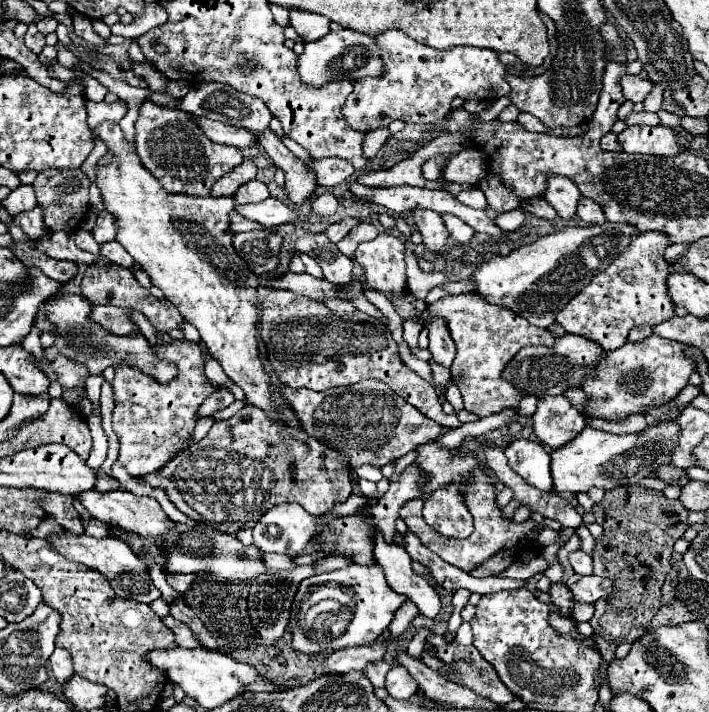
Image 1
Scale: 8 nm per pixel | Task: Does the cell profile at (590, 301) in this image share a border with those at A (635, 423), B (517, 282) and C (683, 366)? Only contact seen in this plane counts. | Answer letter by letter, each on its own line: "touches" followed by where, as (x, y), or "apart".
A: apart
B: touches (595, 276)
C: touches (618, 347)

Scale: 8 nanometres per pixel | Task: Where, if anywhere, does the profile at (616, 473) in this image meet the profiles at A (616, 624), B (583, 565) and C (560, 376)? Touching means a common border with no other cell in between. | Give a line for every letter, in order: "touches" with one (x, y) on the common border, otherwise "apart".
A: touches (622, 485)
B: apart
C: apart

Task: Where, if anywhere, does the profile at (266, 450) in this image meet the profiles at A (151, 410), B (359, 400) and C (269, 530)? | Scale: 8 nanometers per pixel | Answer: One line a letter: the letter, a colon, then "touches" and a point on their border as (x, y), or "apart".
A: touches (167, 462)
B: touches (329, 447)
C: touches (287, 502)

